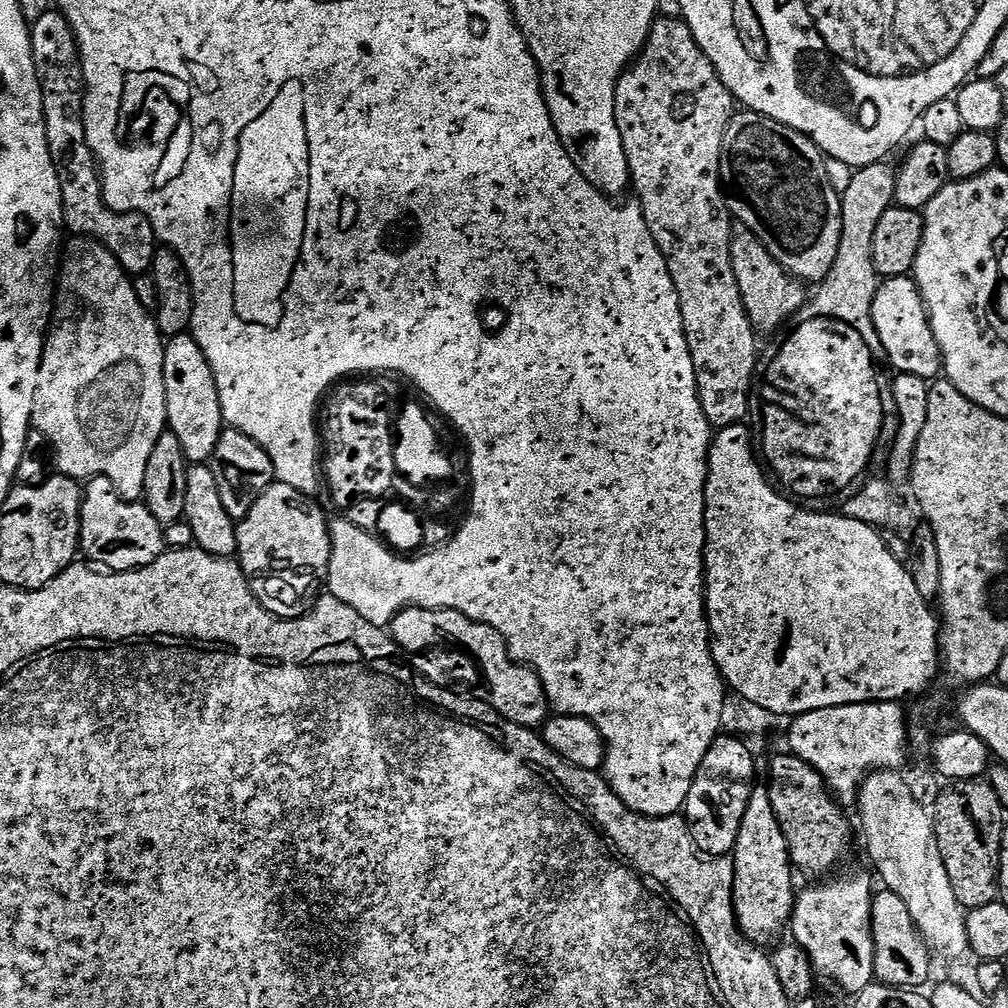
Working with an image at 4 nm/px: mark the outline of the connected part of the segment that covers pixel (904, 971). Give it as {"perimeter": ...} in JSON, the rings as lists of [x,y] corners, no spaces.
{"perimeter":[[[880,890],[872,897],[873,929],[892,928],[885,936],[875,937],[876,953],[874,954],[875,979],[891,988],[907,988],[920,990],[932,976],[933,953],[916,930],[914,918],[910,918],[910,910],[906,910],[906,902],[898,898],[898,894]]]}

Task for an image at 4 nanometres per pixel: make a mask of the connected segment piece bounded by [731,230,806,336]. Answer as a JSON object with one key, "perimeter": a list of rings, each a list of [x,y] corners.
{"perimeter":[[[738,230],[733,233],[731,266],[748,320],[759,335],[772,333],[803,306],[806,300],[803,283],[789,275],[752,232]]]}

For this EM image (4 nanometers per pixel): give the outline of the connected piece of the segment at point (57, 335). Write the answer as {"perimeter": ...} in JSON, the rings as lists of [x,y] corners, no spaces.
{"perimeter":[[[91,236],[71,237],[72,241],[62,248],[62,259],[58,269],[56,299],[52,305],[52,322],[48,325],[48,335],[44,337],[44,353],[38,370],[38,386],[34,390],[34,406],[32,407],[31,427],[41,432],[48,440],[48,447],[54,461],[54,468],[61,476],[69,476],[77,482],[87,482],[94,476],[105,476],[114,482],[116,493],[124,500],[139,501],[144,494],[146,482],[146,462],[150,462],[150,454],[154,454],[154,446],[158,446],[158,438],[168,428],[168,407],[166,406],[166,382],[164,381],[164,346],[165,337],[160,334],[153,313],[143,308],[138,302],[136,290],[129,273],[110,254],[110,250],[99,240]]]}

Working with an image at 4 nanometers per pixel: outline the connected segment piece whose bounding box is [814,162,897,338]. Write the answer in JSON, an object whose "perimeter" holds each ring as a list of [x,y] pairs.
{"perimeter":[[[888,162],[868,164],[865,168],[857,168],[850,178],[850,186],[842,195],[842,238],[838,246],[838,258],[834,258],[834,266],[830,274],[819,285],[818,291],[822,300],[814,300],[815,307],[821,313],[833,317],[849,316],[849,323],[865,338],[875,337],[871,315],[872,304],[876,297],[878,277],[872,261],[872,239],[874,229],[878,226],[878,218],[893,207],[895,198],[895,182],[897,169]]]}

